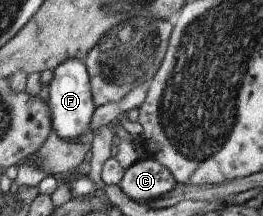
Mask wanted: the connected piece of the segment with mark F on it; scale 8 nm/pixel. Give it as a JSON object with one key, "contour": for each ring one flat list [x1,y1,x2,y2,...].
{"contour":[[66,58,49,72,48,101,49,122,60,139,74,139,88,132,88,122,95,107,91,98,89,77,82,60]]}

